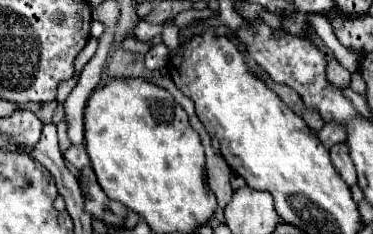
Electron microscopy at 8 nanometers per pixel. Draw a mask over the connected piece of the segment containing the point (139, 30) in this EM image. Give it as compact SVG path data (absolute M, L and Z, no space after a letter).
M138 21L138 25L134 27L134 35L140 41L150 41L150 39L154 39L160 33L162 33L162 25L152 25L148 21Z

